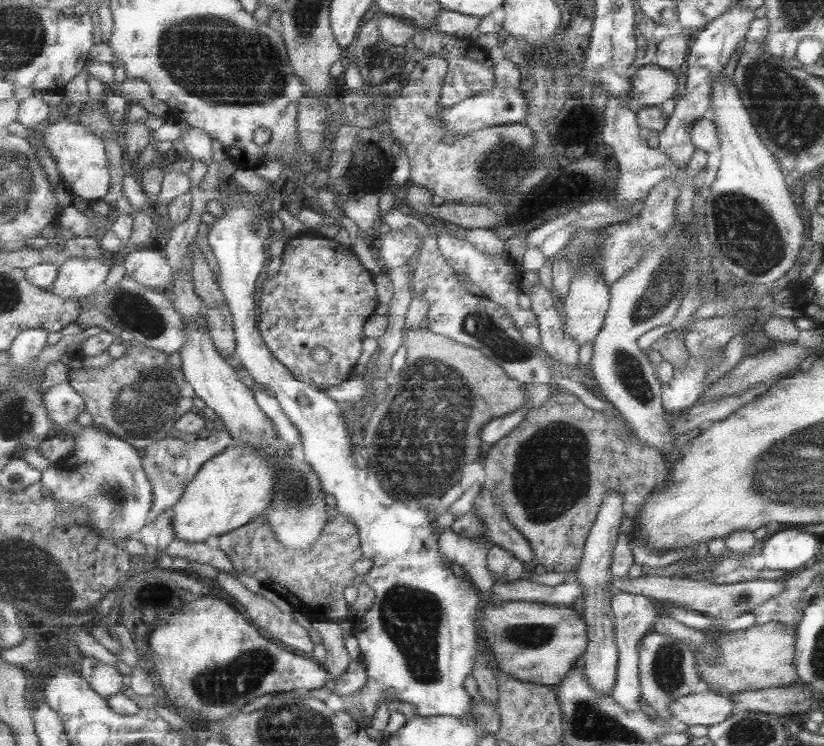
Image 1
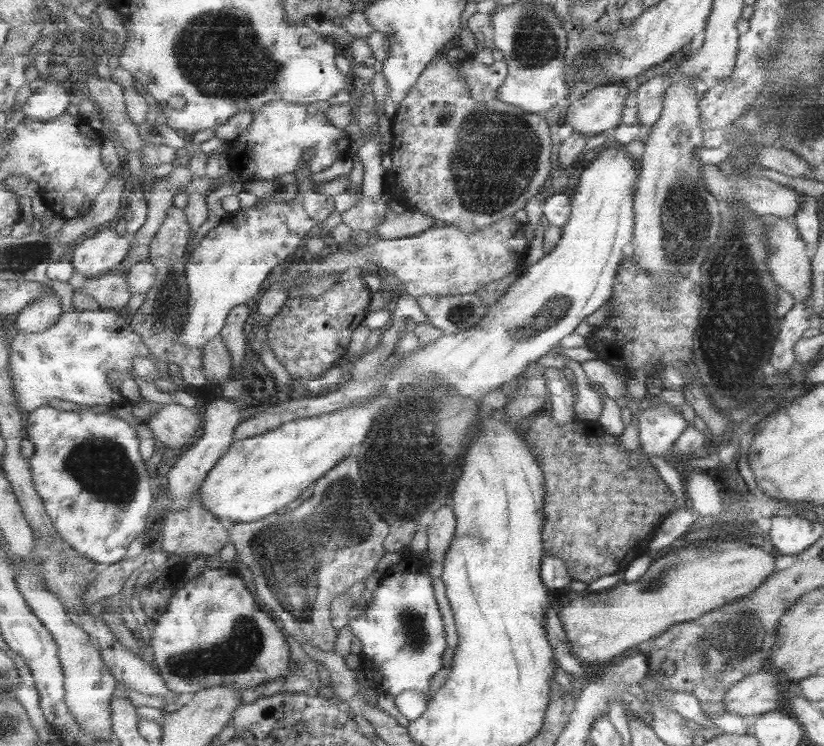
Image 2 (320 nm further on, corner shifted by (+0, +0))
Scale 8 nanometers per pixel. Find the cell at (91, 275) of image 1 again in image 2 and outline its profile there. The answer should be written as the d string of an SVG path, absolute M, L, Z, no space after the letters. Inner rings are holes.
M103 228L79 242L73 252L75 273L95 279L115 270L132 253L132 240L119 236L115 229Z

